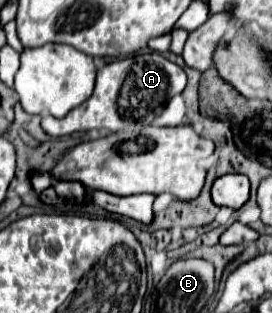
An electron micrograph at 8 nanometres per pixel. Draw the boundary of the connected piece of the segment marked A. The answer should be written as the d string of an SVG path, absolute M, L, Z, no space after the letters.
M158 52L116 60L98 70L94 94L82 106L74 108L62 120L42 116L42 130L48 136L58 138L74 132L88 132L92 128L96 130L106 128L110 132L120 132L138 122L148 124L156 116L160 116L168 100L180 94L184 88L186 88L186 72L178 64L160 56Z

